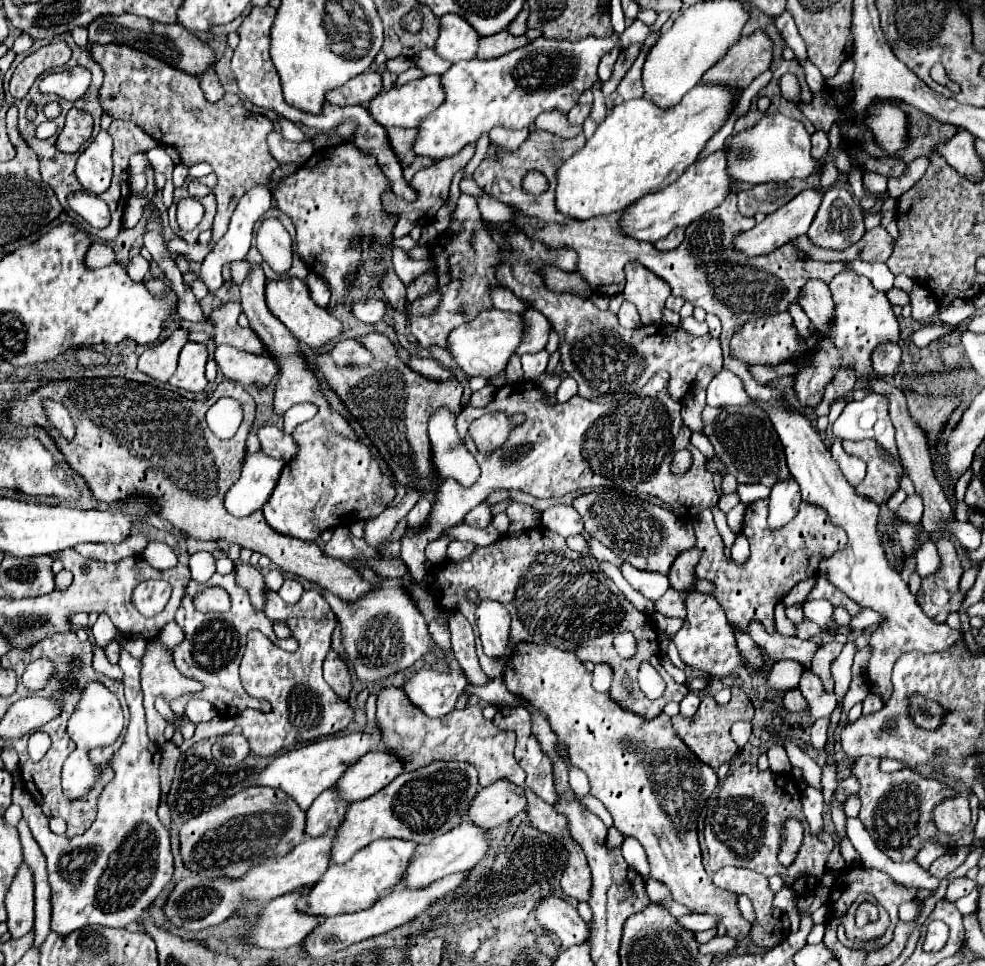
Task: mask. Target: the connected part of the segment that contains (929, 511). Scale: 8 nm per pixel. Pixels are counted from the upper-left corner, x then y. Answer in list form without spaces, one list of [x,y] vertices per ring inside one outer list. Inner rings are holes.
[[[873,381],[871,389],[873,389],[873,391],[887,391],[887,395],[891,395],[889,417],[891,417],[893,427],[895,427],[897,449],[899,449],[899,455],[903,457],[903,467],[905,467],[905,473],[907,473],[907,477],[913,481],[915,491],[921,495],[923,505],[925,505],[925,513],[923,513],[923,519],[921,519],[923,529],[925,529],[925,531],[945,531],[945,527],[941,527],[941,525],[939,525],[939,521],[941,521],[941,519],[951,519],[951,505],[949,505],[949,503],[947,503],[947,499],[945,499],[945,493],[943,493],[941,483],[939,483],[939,481],[937,481],[937,477],[933,475],[931,457],[929,457],[929,451],[927,451],[927,439],[925,439],[923,431],[919,431],[919,427],[913,423],[913,419],[911,419],[911,417],[909,417],[909,413],[907,413],[905,395],[903,395],[897,387],[887,385],[885,381]]]

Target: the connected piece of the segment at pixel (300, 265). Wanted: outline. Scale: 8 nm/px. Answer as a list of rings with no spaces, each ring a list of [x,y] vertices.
[[[293,255],[293,265],[291,265],[291,269],[289,269],[287,277],[299,277],[299,279],[305,279],[307,275],[309,275],[307,265],[305,265],[297,255]]]

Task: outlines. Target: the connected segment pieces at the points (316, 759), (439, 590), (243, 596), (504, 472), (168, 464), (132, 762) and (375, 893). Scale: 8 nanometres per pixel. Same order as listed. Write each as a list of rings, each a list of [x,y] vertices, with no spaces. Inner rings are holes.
[[[376,694],[368,697],[365,704],[365,719],[367,725],[361,731],[353,731],[347,735],[335,735],[335,737],[327,737],[321,741],[313,741],[301,749],[293,749],[277,759],[273,759],[273,763],[259,775],[255,785],[267,785],[267,787],[279,787],[281,791],[285,791],[289,797],[293,797],[297,801],[297,805],[301,809],[309,809],[311,803],[325,791],[335,787],[335,783],[343,777],[343,773],[353,767],[365,753],[371,751],[371,747],[381,743],[381,727],[377,723],[375,717]]]
[[[543,525],[523,531],[519,537],[503,535],[487,547],[477,547],[469,557],[457,565],[445,565],[441,571],[433,573],[435,579],[431,589],[445,609],[459,609],[467,621],[473,625],[476,641],[476,653],[480,666],[490,678],[501,678],[504,671],[503,659],[488,657],[484,654],[476,626],[475,611],[485,597],[495,599],[505,605],[511,615],[511,637],[508,653],[519,641],[529,643],[547,643],[565,651],[573,651],[579,659],[593,663],[611,663],[615,679],[611,685],[611,697],[623,707],[641,717],[657,717],[669,701],[681,701],[687,695],[687,687],[677,685],[661,667],[659,661],[659,643],[657,633],[635,633],[639,645],[637,653],[631,659],[623,659],[613,649],[613,637],[621,631],[631,631],[631,603],[621,595],[615,583],[597,569],[597,563],[587,561],[583,555],[571,551],[565,539],[547,531]],[[467,591],[477,591],[477,602],[467,599]],[[653,657],[653,659],[649,659]],[[641,661],[649,661],[659,675],[665,679],[665,693],[657,701],[649,701],[637,687],[637,667]],[[623,677],[631,679],[631,689],[623,687]]]
[[[235,569],[229,573],[229,575],[219,575],[219,573],[213,573],[213,577],[205,583],[207,587],[213,587],[213,585],[219,585],[223,587],[229,595],[231,595],[231,611],[227,613],[219,613],[219,615],[213,615],[213,613],[199,613],[193,609],[193,595],[203,587],[201,583],[189,579],[187,587],[185,587],[185,595],[181,599],[181,605],[177,609],[177,615],[175,615],[175,621],[177,625],[183,629],[185,633],[185,639],[183,643],[179,643],[173,651],[173,659],[175,659],[175,667],[179,669],[181,675],[185,677],[191,677],[191,679],[197,679],[203,683],[203,691],[197,693],[199,699],[205,699],[209,701],[217,713],[221,717],[235,717],[237,713],[241,713],[243,709],[259,709],[259,711],[269,711],[271,705],[263,699],[253,699],[251,695],[245,693],[243,685],[237,683],[237,667],[239,667],[239,661],[241,661],[241,655],[243,655],[243,647],[245,647],[245,633],[249,629],[259,629],[263,635],[267,635],[277,647],[285,649],[285,651],[295,651],[297,649],[297,643],[295,639],[287,637],[287,639],[279,639],[275,633],[273,633],[273,623],[267,619],[267,615],[263,615],[263,611],[257,611],[253,605],[251,605],[251,599],[249,599],[249,593],[247,589],[239,587],[237,581],[235,581]]]
[[[657,373],[655,377],[651,377],[645,383],[645,387],[639,391],[639,397],[631,397],[625,405],[611,407],[609,403],[595,403],[595,401],[589,401],[589,399],[585,399],[581,395],[573,395],[567,403],[547,403],[549,397],[539,385],[533,385],[531,381],[517,381],[517,383],[507,383],[503,387],[499,387],[493,401],[487,407],[483,407],[483,409],[465,407],[461,411],[461,415],[457,417],[457,431],[459,431],[459,437],[463,435],[463,439],[465,439],[465,433],[467,433],[467,427],[475,419],[479,419],[481,415],[485,415],[489,411],[495,411],[495,409],[507,411],[509,415],[513,415],[517,411],[523,411],[527,415],[527,419],[525,419],[525,423],[521,423],[519,427],[515,427],[511,431],[511,435],[509,435],[503,449],[495,451],[489,457],[477,455],[481,475],[479,475],[479,479],[477,479],[477,483],[473,487],[469,487],[465,491],[465,487],[459,487],[459,483],[455,479],[447,479],[441,485],[441,489],[437,493],[437,499],[433,503],[433,513],[431,513],[429,527],[425,531],[415,533],[415,535],[411,535],[411,533],[403,535],[403,539],[401,539],[401,559],[409,565],[411,575],[415,577],[415,581],[421,581],[421,577],[425,575],[425,567],[423,567],[425,555],[423,555],[423,551],[425,551],[427,543],[437,539],[439,531],[445,531],[445,529],[461,523],[463,517],[473,507],[483,503],[485,497],[491,491],[497,491],[497,489],[521,489],[521,491],[531,493],[535,497],[561,497],[565,493],[585,489],[585,487],[617,485],[619,489],[623,489],[627,493],[643,491],[643,493],[655,495],[663,503],[669,503],[673,513],[677,513],[679,517],[691,519],[691,521],[695,521],[701,515],[703,509],[715,507],[719,499],[715,499],[713,479],[711,479],[711,471],[707,469],[707,459],[699,449],[695,449],[689,443],[691,431],[681,419],[681,403],[671,397],[667,383],[669,383],[667,375]],[[681,449],[691,451],[693,463],[685,473],[677,475],[677,473],[671,471],[671,461],[673,461],[675,453],[681,451]]]
[[[125,377],[59,379],[47,381],[27,397],[11,399],[7,421],[25,428],[40,426],[41,399],[53,399],[67,407],[75,423],[75,439],[73,449],[63,449],[63,457],[69,469],[85,479],[97,501],[111,505],[131,491],[147,491],[155,495],[155,499],[163,499],[163,519],[193,539],[225,539],[237,543],[267,555],[285,573],[315,581],[319,587],[343,595],[343,599],[359,599],[359,595],[367,591],[367,583],[363,583],[359,573],[339,563],[339,559],[327,559],[317,543],[275,535],[275,531],[263,523],[261,511],[243,519],[227,513],[223,499],[231,483],[239,479],[245,459],[245,439],[255,419],[255,401],[247,395],[243,385],[223,381],[209,399],[189,401],[175,391]],[[225,395],[237,399],[243,407],[243,423],[229,441],[217,439],[205,423],[207,409]]]
[[[117,633],[115,641],[119,643],[121,647],[121,655],[119,655],[119,667],[123,669],[123,685],[125,685],[125,699],[127,699],[127,705],[129,705],[129,713],[131,713],[131,719],[129,719],[129,727],[127,727],[127,733],[125,733],[125,741],[121,745],[121,749],[109,759],[109,765],[111,769],[115,771],[115,779],[103,789],[101,797],[99,797],[99,809],[97,809],[97,819],[95,823],[79,837],[73,837],[73,839],[67,839],[65,835],[55,835],[49,831],[47,823],[49,819],[43,815],[39,803],[35,801],[35,797],[28,791],[25,791],[25,787],[15,784],[12,792],[12,803],[17,803],[22,809],[23,819],[27,819],[29,823],[29,829],[35,837],[35,841],[39,843],[43,855],[47,857],[47,873],[49,873],[49,883],[51,883],[51,903],[53,903],[53,919],[51,919],[51,929],[59,935],[67,935],[75,929],[81,929],[81,927],[87,927],[87,925],[103,925],[103,927],[127,927],[129,923],[137,923],[141,919],[141,915],[145,913],[145,909],[149,909],[149,905],[155,901],[155,897],[163,891],[163,887],[171,881],[173,877],[173,855],[171,855],[171,845],[169,845],[169,833],[167,829],[161,825],[161,821],[157,819],[157,805],[159,805],[159,797],[161,797],[161,787],[159,787],[159,763],[161,763],[161,749],[147,737],[147,725],[145,725],[145,709],[143,709],[143,691],[141,691],[141,683],[139,683],[139,673],[141,673],[141,661],[131,657],[127,653],[127,649],[123,647],[125,645],[126,638],[121,633]]]
[[[377,839],[347,863],[331,865],[319,879],[319,883],[313,885],[309,895],[305,895],[297,903],[297,907],[305,913],[313,913],[319,917],[333,917],[373,907],[381,895],[391,893],[403,881],[415,855],[415,847],[415,843],[405,839]]]

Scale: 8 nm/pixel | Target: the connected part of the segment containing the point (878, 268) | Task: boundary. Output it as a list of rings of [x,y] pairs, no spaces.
[[[849,261],[847,263],[849,269],[853,269],[855,273],[864,275],[867,279],[871,279],[873,287],[877,287],[879,291],[889,291],[893,287],[893,273],[885,267],[885,263],[875,262],[867,263],[864,261]]]

